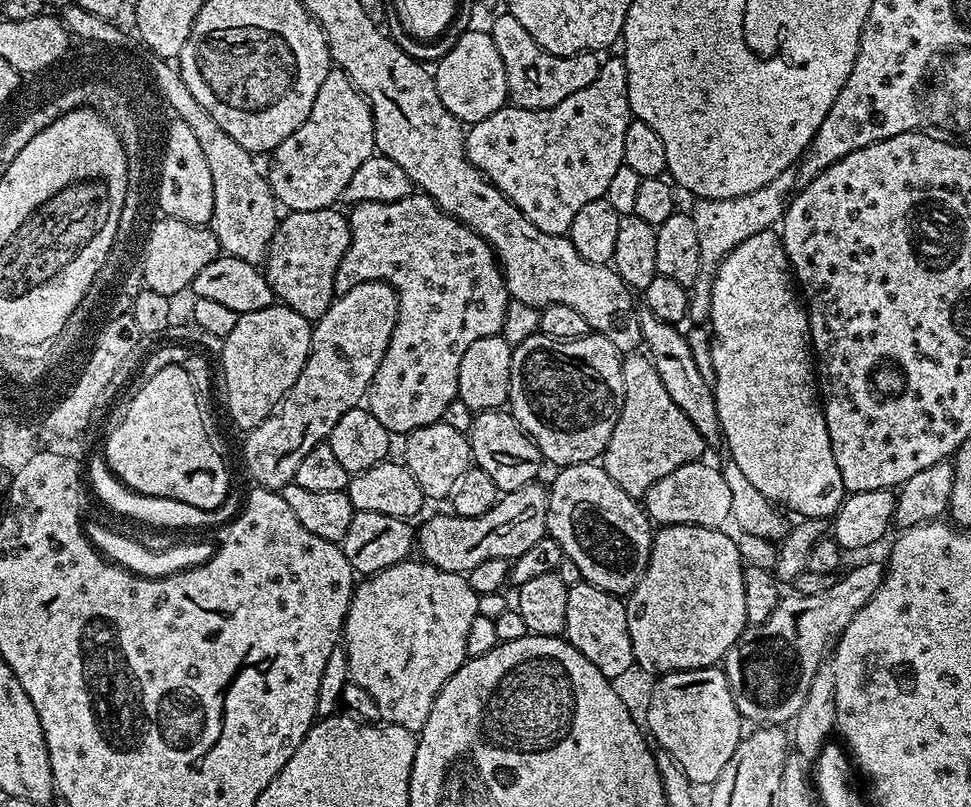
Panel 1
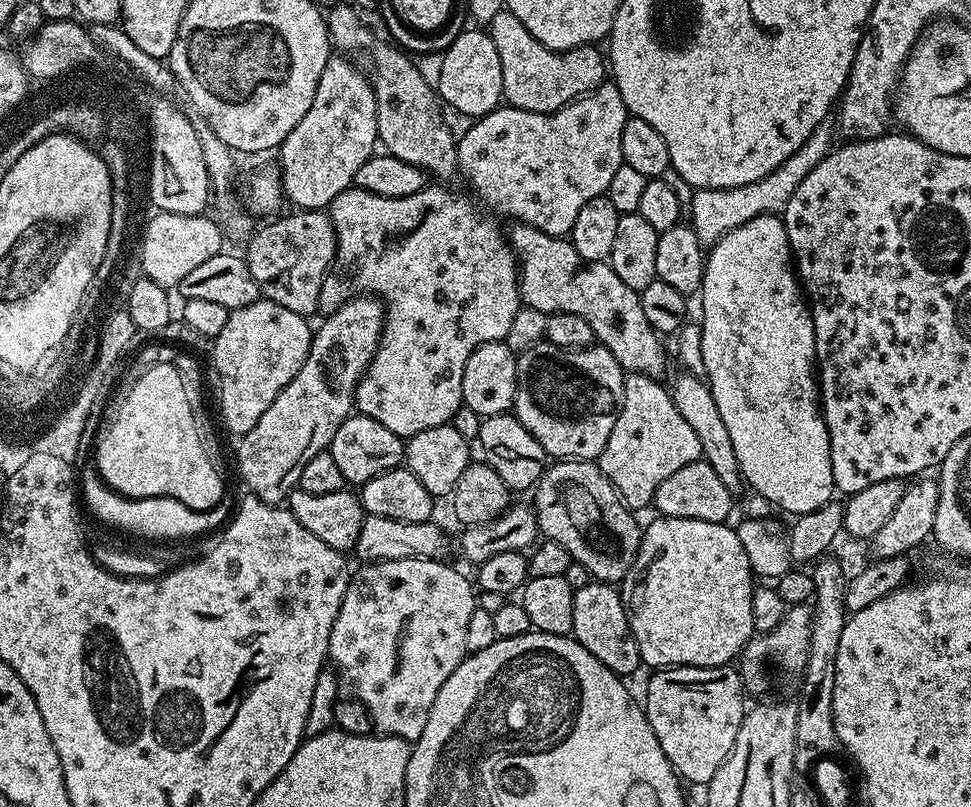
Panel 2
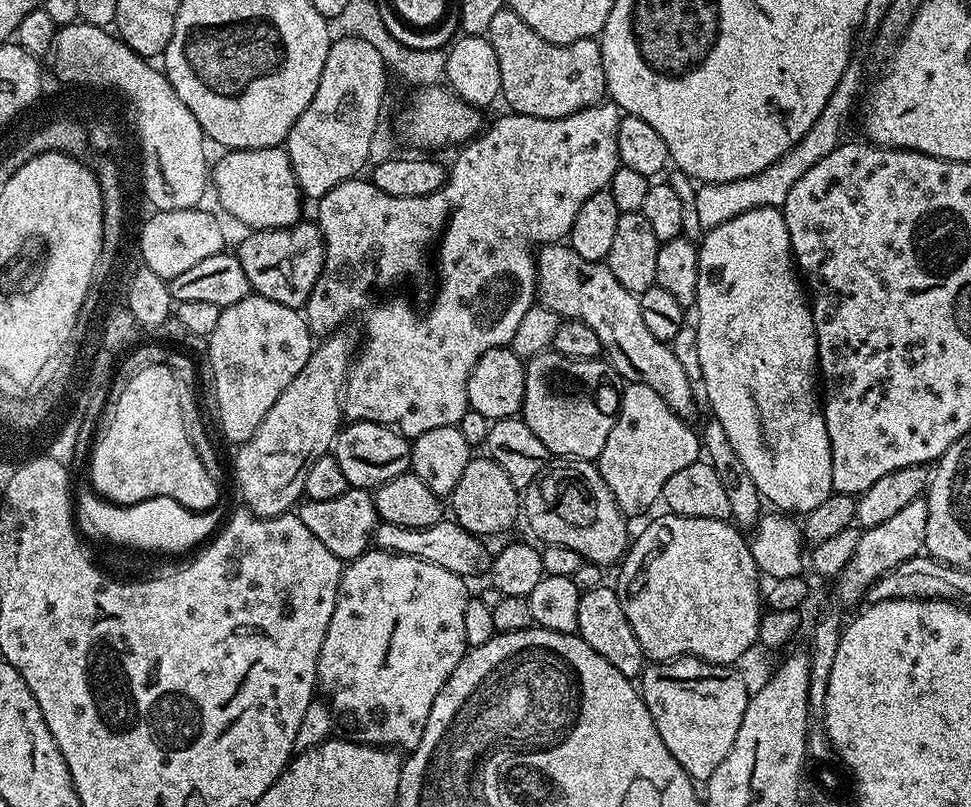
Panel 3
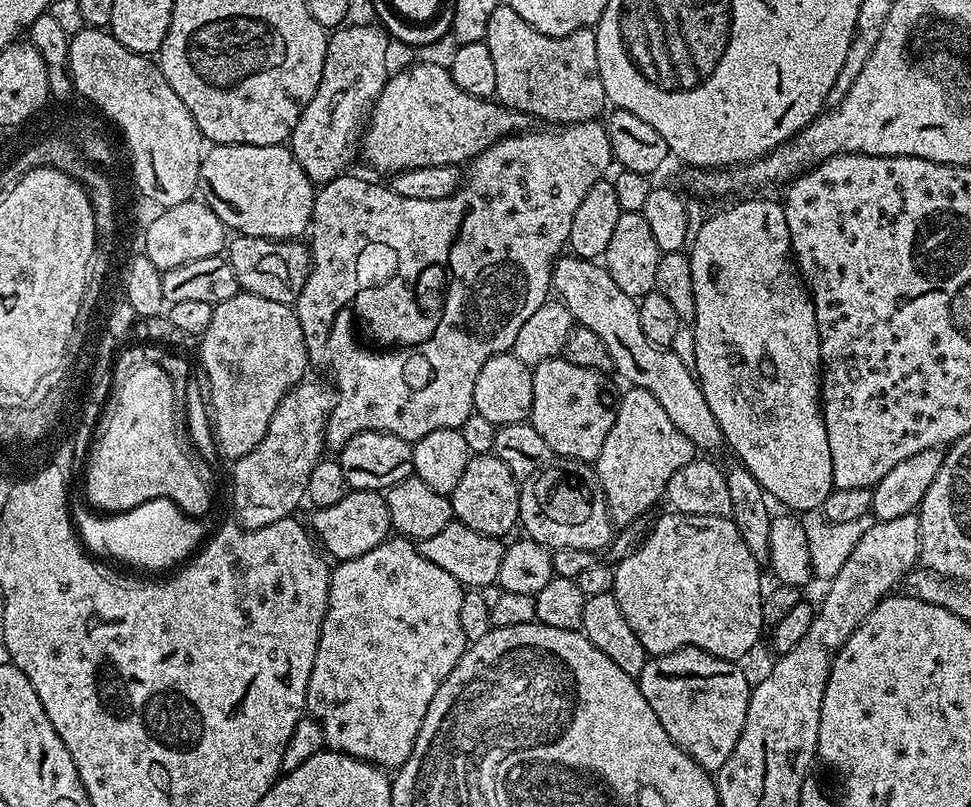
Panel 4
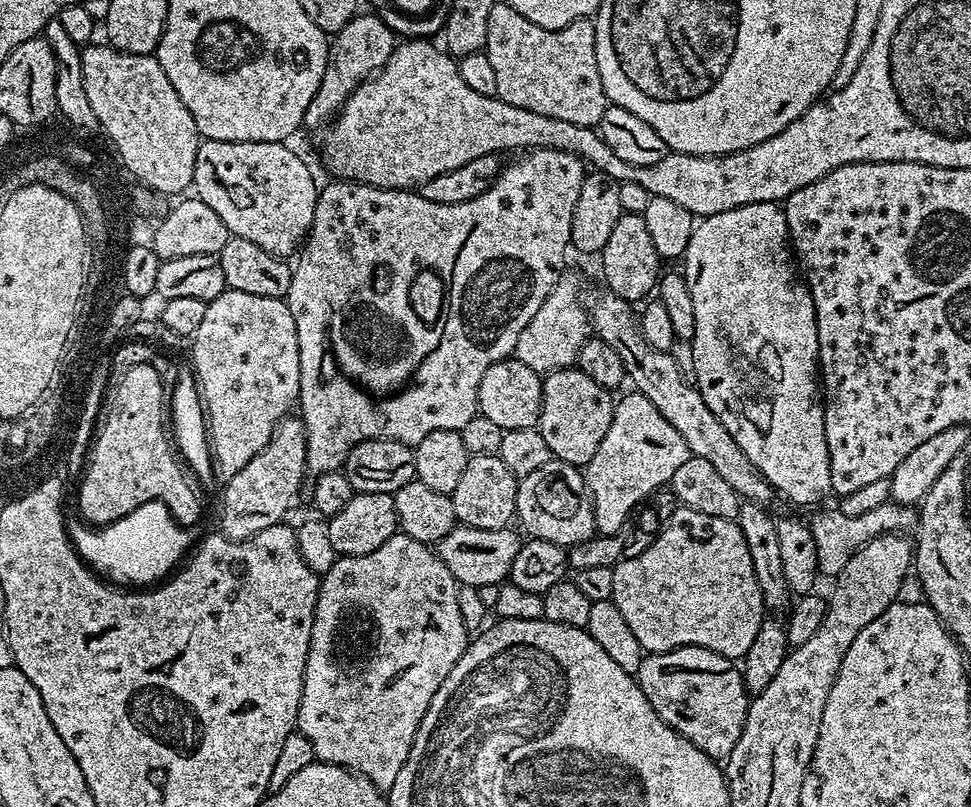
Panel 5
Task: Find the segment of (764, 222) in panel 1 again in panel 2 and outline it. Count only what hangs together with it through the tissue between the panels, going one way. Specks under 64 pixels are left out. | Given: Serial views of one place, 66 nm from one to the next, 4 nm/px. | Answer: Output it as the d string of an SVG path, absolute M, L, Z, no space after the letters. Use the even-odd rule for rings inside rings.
M831 119L823 120L814 128L814 133L774 171L756 182L746 183L744 186L728 188L697 188L691 195L690 226L698 236L700 244L709 248L722 239L730 230L736 229L744 222L752 221L756 217L781 215L794 190L801 184L803 178L814 170L818 163L822 162L834 146L833 138L836 138L836 128Z

